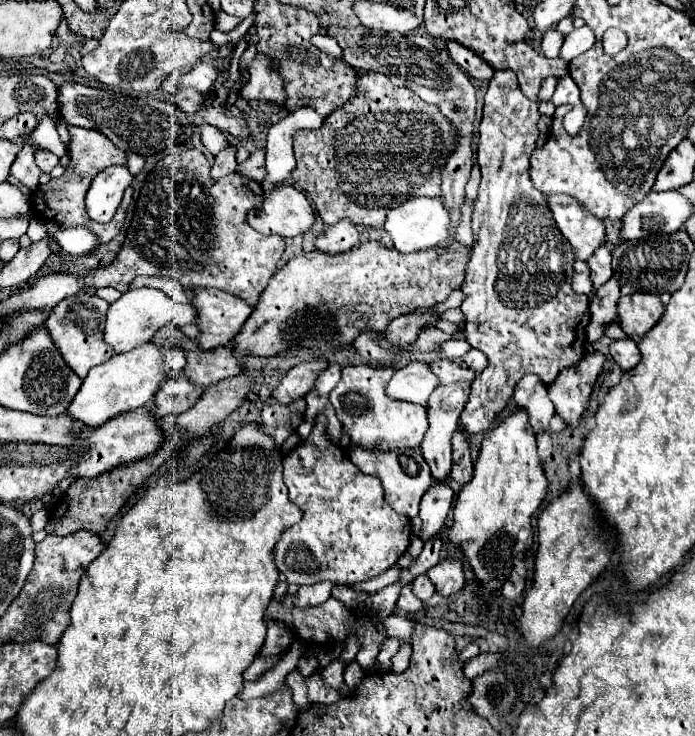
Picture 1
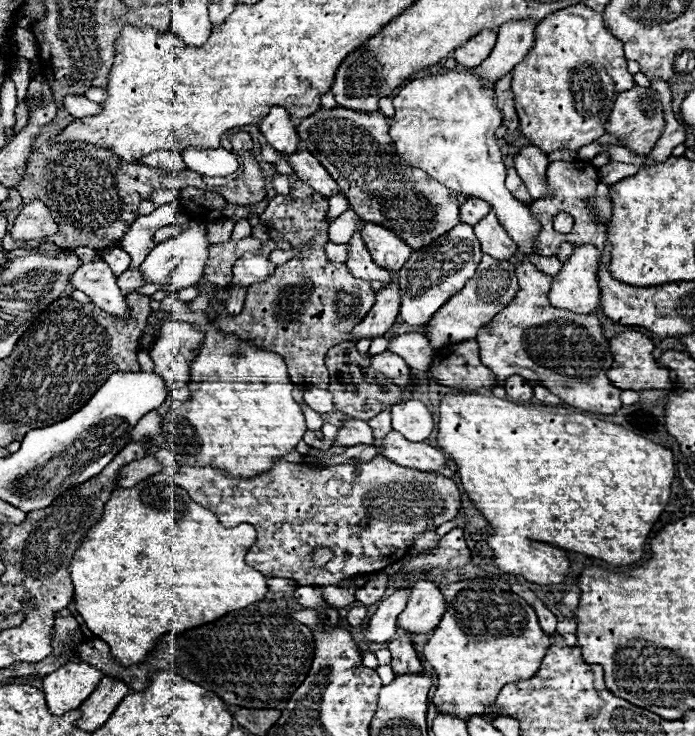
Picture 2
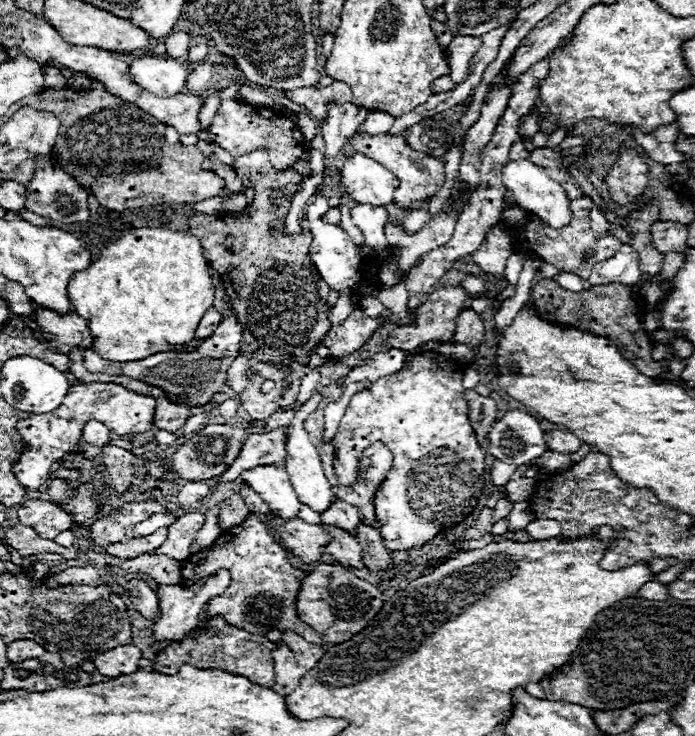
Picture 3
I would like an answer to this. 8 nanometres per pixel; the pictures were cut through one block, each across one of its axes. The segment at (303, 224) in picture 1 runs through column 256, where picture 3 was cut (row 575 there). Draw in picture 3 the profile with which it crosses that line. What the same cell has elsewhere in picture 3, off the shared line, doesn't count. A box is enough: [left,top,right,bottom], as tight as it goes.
[154,568,230,642]

